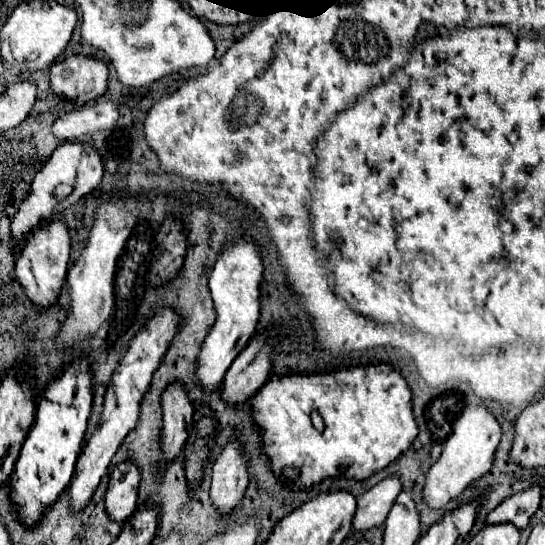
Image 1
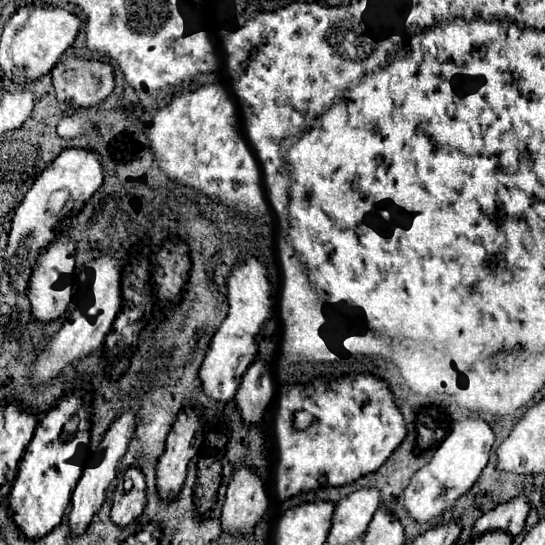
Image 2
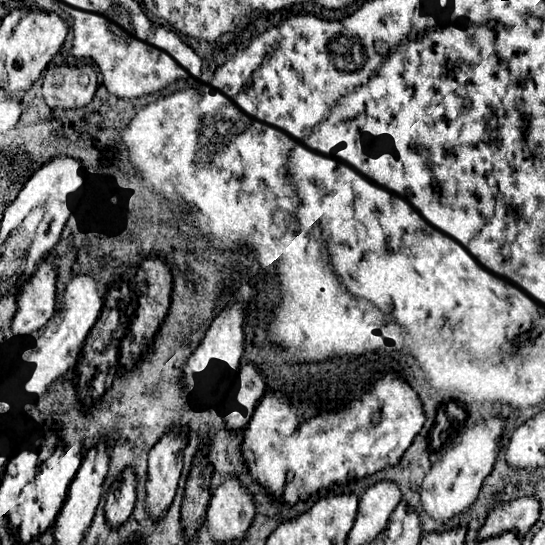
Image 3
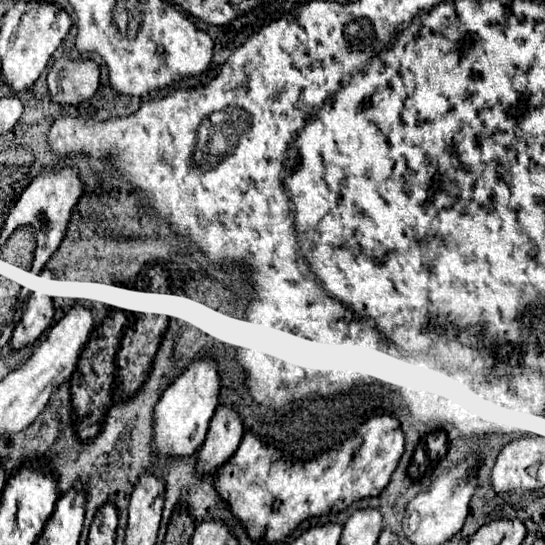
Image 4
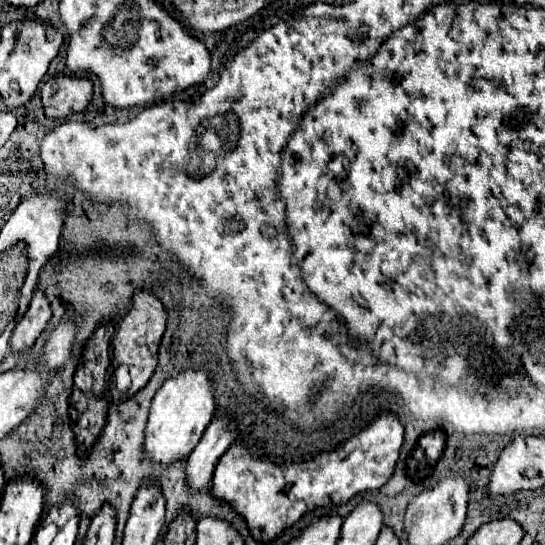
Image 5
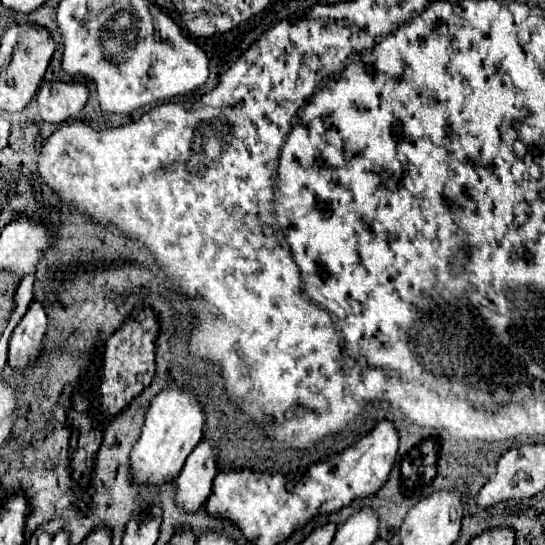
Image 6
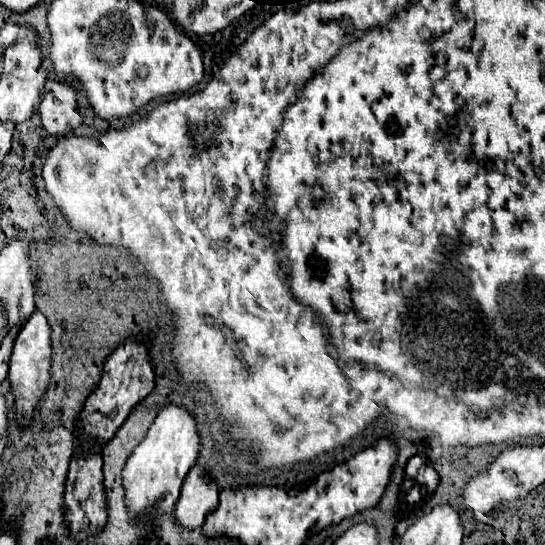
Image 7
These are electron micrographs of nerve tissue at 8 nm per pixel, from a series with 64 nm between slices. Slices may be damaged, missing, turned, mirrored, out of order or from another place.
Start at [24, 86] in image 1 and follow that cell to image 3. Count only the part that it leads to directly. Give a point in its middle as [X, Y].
[2, 116]

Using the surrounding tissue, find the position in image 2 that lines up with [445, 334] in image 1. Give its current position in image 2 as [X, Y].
[435, 335]

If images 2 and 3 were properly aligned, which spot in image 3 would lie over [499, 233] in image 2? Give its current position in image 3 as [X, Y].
[510, 232]

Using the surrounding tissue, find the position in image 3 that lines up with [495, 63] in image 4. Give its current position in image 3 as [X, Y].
[495, 73]

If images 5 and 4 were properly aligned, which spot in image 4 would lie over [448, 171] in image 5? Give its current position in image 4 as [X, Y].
[450, 165]

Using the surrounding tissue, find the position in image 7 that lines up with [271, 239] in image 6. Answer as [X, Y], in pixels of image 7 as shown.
[266, 234]

